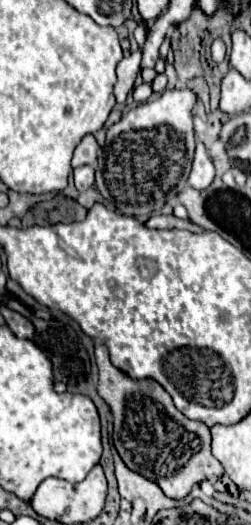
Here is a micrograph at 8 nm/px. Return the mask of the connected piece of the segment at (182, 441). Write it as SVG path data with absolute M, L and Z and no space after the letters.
M96 345L96 365L98 365L98 395L108 403L112 415L114 415L114 447L118 449L122 461L136 473L144 475L146 479L152 479L160 485L166 497L182 499L190 493L190 489L200 483L202 479L218 479L224 469L218 463L218 459L210 451L210 429L204 423L192 421L184 417L172 403L172 397L164 391L160 383L154 379L132 379L126 373L122 373L118 367L110 363L106 345Z

